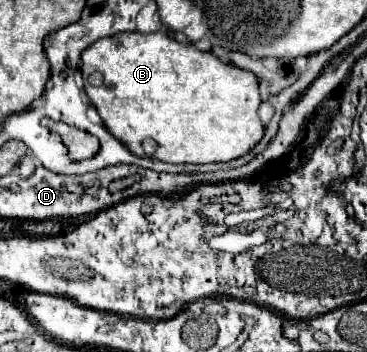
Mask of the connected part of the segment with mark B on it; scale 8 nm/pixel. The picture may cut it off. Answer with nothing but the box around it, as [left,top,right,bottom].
[81,32,265,162]

